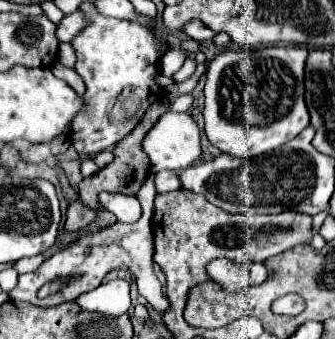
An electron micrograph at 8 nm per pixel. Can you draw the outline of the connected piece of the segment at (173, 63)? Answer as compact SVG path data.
M170 50L170 52L160 60L160 74L164 74L164 76L174 76L174 74L182 68L184 60L186 60L186 52L182 52L182 50Z

